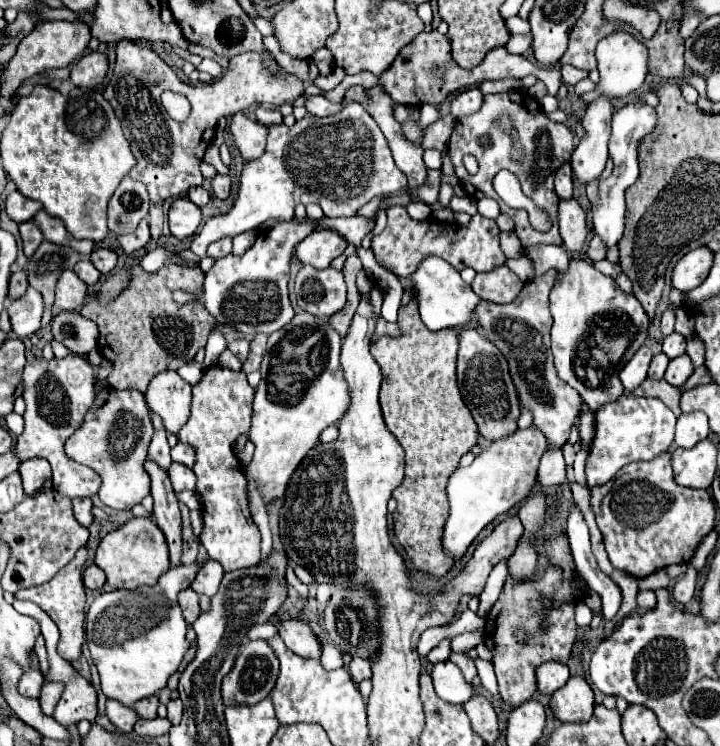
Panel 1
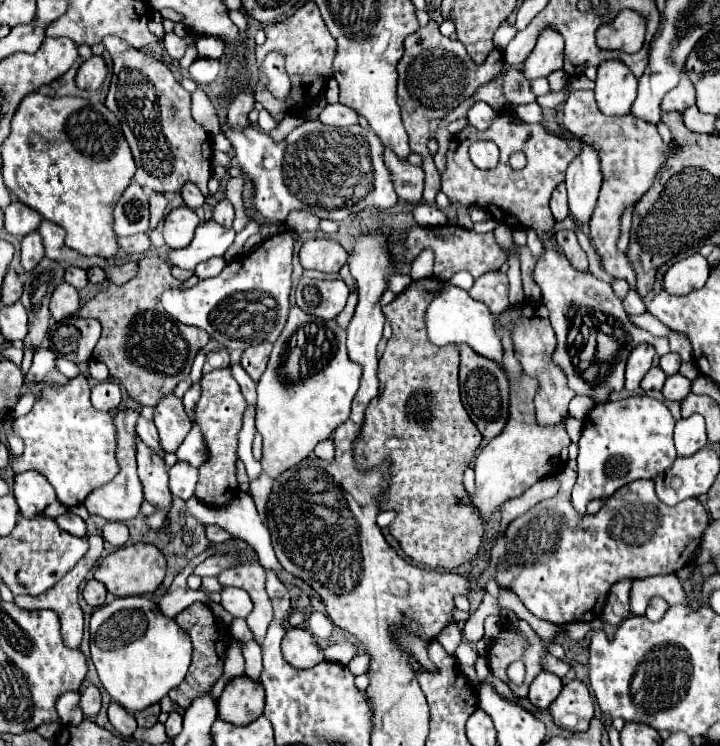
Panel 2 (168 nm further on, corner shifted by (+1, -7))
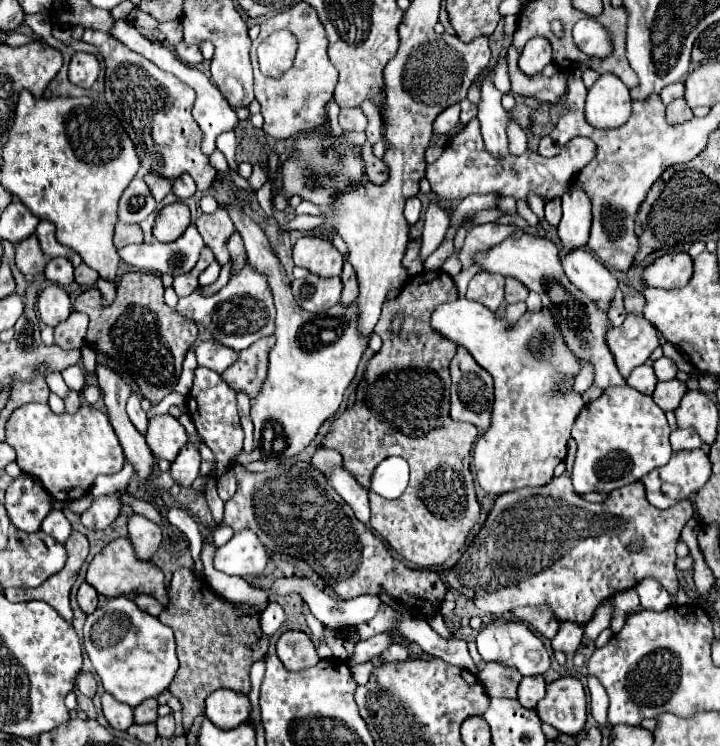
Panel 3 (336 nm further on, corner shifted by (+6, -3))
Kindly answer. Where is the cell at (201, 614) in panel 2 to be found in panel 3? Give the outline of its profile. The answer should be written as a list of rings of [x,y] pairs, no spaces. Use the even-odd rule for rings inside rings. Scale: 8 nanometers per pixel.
[[[187,568],[177,569],[169,587],[169,609],[159,615],[159,621],[169,625],[177,641],[179,671],[169,691],[183,703],[183,727],[187,729],[193,719],[205,709],[205,699],[217,689],[233,689],[249,695],[251,681],[249,669],[255,661],[265,659],[269,635],[263,633],[259,611],[249,605],[237,605],[217,597],[205,579]]]

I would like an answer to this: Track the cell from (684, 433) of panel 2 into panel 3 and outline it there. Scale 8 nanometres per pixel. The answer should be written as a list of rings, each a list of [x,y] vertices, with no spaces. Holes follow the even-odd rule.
[[[677,429],[671,433],[671,447],[673,451],[693,451],[701,447],[701,439],[693,429]]]

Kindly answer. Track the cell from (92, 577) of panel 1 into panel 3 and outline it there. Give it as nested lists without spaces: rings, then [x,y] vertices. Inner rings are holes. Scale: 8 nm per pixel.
[[[83,583],[77,591],[77,603],[85,615],[93,613],[97,609],[97,591],[91,585]]]

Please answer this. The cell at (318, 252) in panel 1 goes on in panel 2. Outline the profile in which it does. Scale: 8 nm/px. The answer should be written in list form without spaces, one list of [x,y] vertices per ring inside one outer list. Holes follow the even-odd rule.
[[[310,239],[300,247],[300,263],[304,269],[336,273],[346,259],[346,249],[332,239]]]

